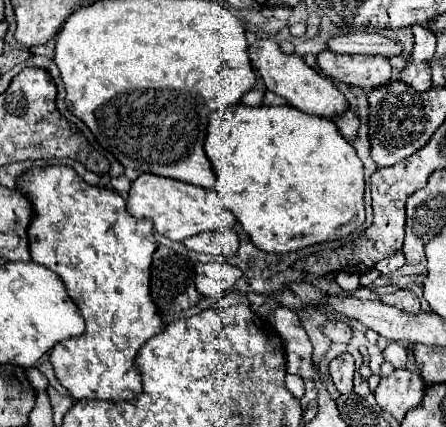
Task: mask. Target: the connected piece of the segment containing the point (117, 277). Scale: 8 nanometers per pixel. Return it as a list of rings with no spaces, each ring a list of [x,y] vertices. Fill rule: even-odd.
[[[54,165],[32,169],[18,179],[20,191],[34,205],[34,219],[28,227],[32,261],[52,269],[64,283],[70,299],[84,317],[86,331],[78,339],[60,341],[50,351],[50,363],[60,385],[76,399],[130,401],[142,393],[136,355],[154,335],[164,331],[164,321],[150,295],[150,263],[156,247],[154,229],[148,219],[136,219],[126,211],[126,201],[110,189],[88,185],[72,167]]]

